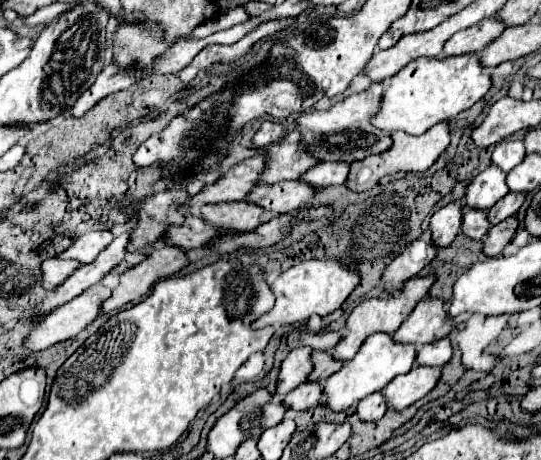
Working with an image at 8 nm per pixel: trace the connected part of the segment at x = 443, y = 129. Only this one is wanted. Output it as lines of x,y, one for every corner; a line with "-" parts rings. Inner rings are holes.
437,123
435,127
425,131
423,135
407,135
403,131
395,131
389,137
391,137
393,145
387,151
383,151
379,155
371,155
363,161
353,161
349,165
349,175
347,175
347,181
345,181
347,189
367,191
385,175
395,175
395,173
401,173
401,171
413,171
415,173
415,171
429,169
449,145
449,125
447,123

